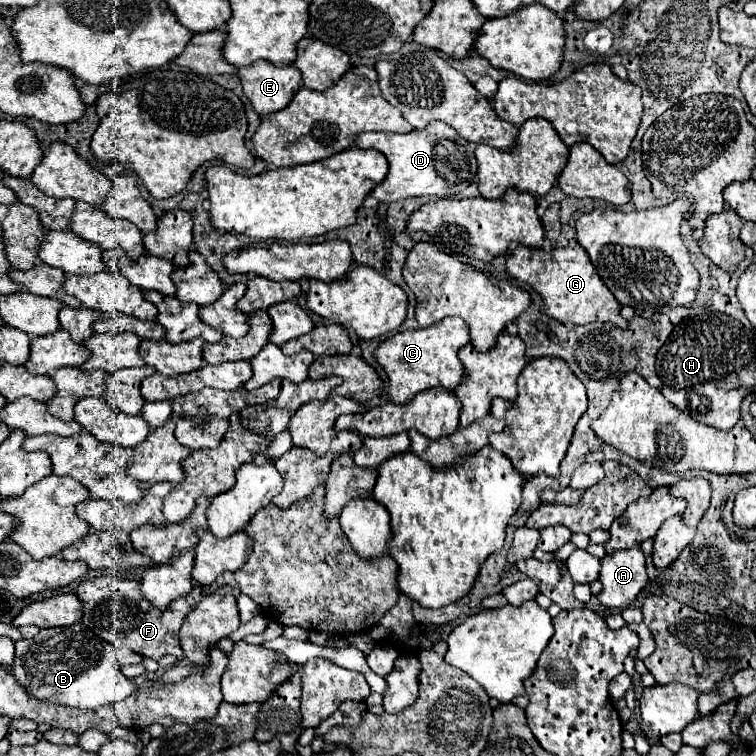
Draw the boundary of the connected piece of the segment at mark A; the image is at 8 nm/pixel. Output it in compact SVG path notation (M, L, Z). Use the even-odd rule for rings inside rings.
M640 545L626 551L614 551L614 555L602 557L600 579L602 591L596 595L604 607L628 607L634 603L638 593L646 587L646 555Z

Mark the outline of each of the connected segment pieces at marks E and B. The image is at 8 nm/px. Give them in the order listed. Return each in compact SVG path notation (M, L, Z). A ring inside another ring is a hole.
M256 61L250 67L238 69L238 77L244 95L258 115L270 115L284 109L302 87L300 71L294 65L276 67L268 61Z
M82 623L40 629L36 637L16 641L12 675L34 699L78 709L98 709L102 705L122 701L134 689L134 683L124 677L116 663L114 645L98 639L98 635Z

